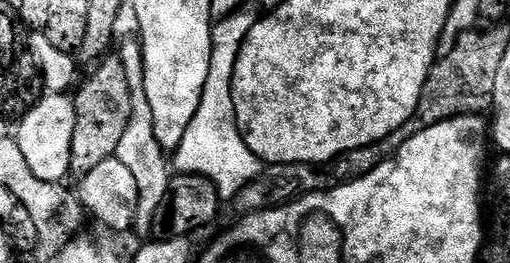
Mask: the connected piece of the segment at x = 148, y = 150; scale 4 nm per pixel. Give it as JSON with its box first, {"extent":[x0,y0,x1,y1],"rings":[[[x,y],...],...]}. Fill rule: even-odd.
{"extent":[115,42,171,237],"rings":[[[133,42],[133,44],[123,45],[119,50],[119,57],[125,64],[127,80],[130,83],[133,97],[131,98],[131,118],[127,122],[127,130],[124,131],[123,138],[119,141],[115,159],[123,162],[123,166],[127,166],[127,170],[131,170],[135,184],[139,186],[139,210],[137,211],[135,232],[148,237],[153,230],[153,216],[159,210],[159,202],[163,202],[165,195],[169,192],[171,164],[167,159],[165,149],[159,146],[159,142],[155,138],[155,126],[151,122],[151,102],[147,102],[145,93],[145,67],[140,43]]]}

